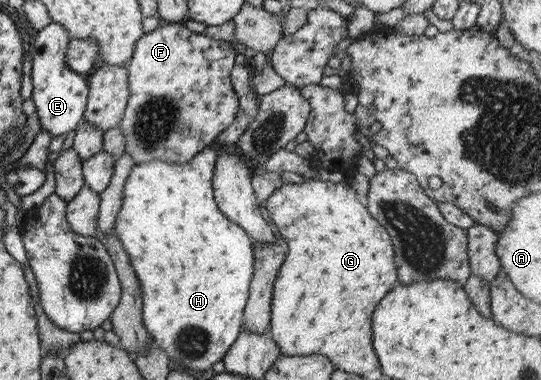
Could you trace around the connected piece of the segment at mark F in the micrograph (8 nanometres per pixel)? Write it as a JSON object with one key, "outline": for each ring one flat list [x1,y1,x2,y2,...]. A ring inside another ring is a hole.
{"outline":[[170,23,143,33,134,42,132,55,126,63,128,101,118,126,124,137,124,152,132,163,150,159,166,163,186,163,195,153,208,148,218,134,226,129,238,112,238,97,229,81,235,51,227,41,214,40,204,33,193,33,183,25]]}

